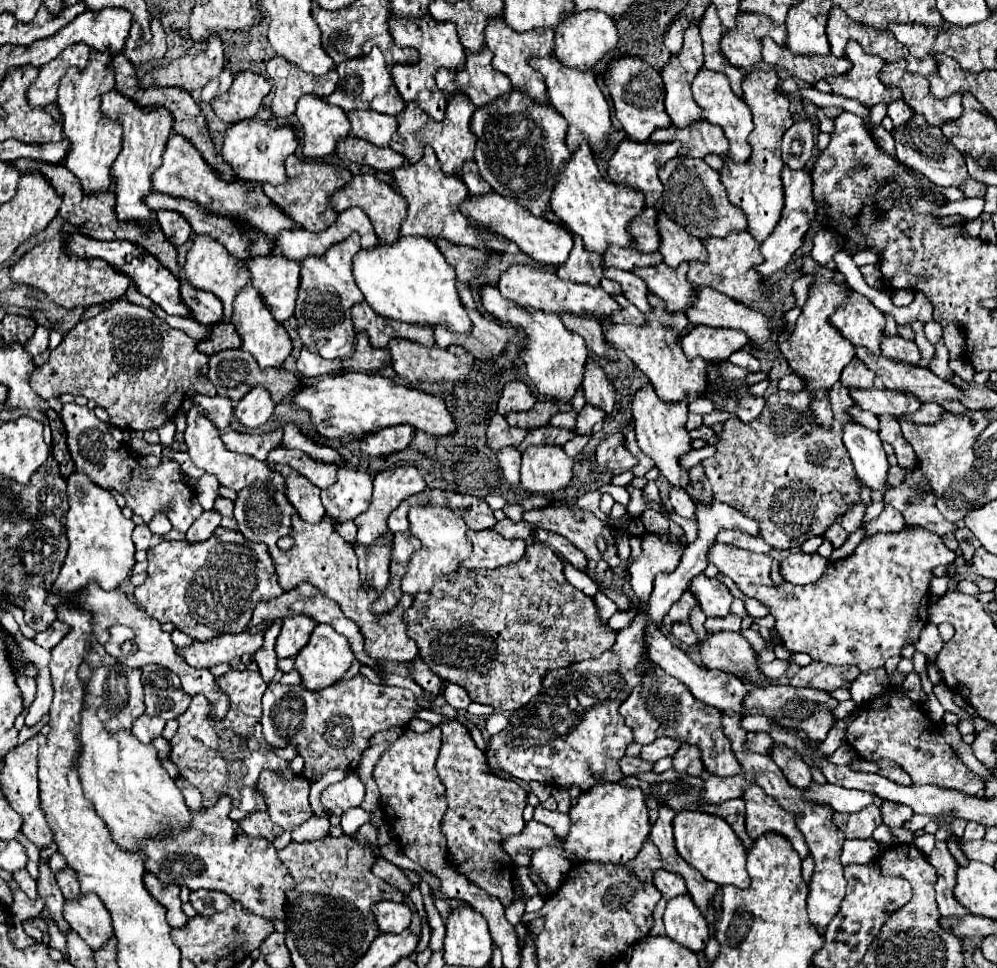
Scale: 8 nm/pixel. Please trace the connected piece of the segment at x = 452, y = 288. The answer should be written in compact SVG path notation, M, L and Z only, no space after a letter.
M402 236L394 244L380 244L374 250L360 250L354 258L354 278L366 302L382 318L414 326L442 326L450 332L470 332L472 322L458 296L456 272L428 238Z

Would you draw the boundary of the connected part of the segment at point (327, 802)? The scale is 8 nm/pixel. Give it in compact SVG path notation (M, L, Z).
M348 772L342 782L330 784L320 796L324 808L354 808L364 800L364 784L356 772Z

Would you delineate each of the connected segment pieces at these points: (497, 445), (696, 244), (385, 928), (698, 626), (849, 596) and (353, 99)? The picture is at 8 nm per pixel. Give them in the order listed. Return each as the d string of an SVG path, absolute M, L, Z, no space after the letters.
M496 414L490 424L488 424L488 432L486 432L486 442L488 442L488 448L498 454L502 448L506 446L518 446L524 436L528 434L528 430L518 430L518 428L512 428L508 426L506 418Z
M660 210L658 218L658 232L662 234L662 246L660 254L664 256L664 262L670 268L678 268L682 262L706 262L706 246L700 238L694 238L688 234L682 226L678 226L674 220L666 218L666 214Z
M384 900L384 902L374 904L374 914L376 914L376 924L378 924L380 932L400 934L410 928L414 910L406 902Z
M696 608L696 612L694 612L694 614L690 614L690 626L692 626L692 630L698 634L698 646L702 646L702 644L704 644L704 640L706 640L704 622L706 622L706 616L702 614L702 610L700 610L700 608Z
M908 526L900 532L878 532L864 538L848 558L830 562L822 578L806 586L790 582L774 586L770 576L772 558L768 554L756 554L728 544L716 542L708 552L708 562L730 576L742 594L760 600L770 610L776 618L774 630L792 654L806 652L818 662L852 664L860 668L860 672L870 672L884 668L888 658L902 658L902 648L920 640L920 632L928 624L928 584L932 580L932 570L938 564L948 562L948 548L938 534L928 532L922 526Z
M372 48L368 56L338 64L336 72L338 72L340 80L338 80L334 94L330 94L326 98L326 102L342 106L344 110L374 110L374 112L382 112L382 114L390 114L390 116L398 116L400 112L404 112L406 104L402 102L402 98L392 82L390 70L382 58L382 52L378 48Z

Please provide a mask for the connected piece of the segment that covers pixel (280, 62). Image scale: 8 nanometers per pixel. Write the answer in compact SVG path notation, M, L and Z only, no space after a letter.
M280 56L268 62L268 74L274 78L274 98L270 104L272 114L276 118L292 116L298 98L312 93L313 75L292 66Z

